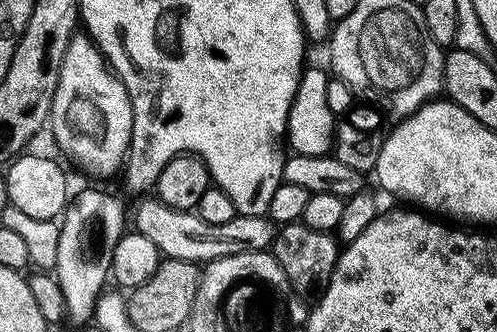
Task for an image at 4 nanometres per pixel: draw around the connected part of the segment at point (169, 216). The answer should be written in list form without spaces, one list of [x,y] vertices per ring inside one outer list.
[[[143,199],[139,210],[133,213],[133,225],[145,239],[153,239],[160,254],[173,261],[188,261],[190,265],[206,266],[213,261],[229,259],[233,255],[249,255],[250,253],[268,252],[275,244],[276,226],[267,217],[240,217],[233,223],[224,223],[213,227],[213,223],[205,223],[198,212],[178,213],[164,201]]]

